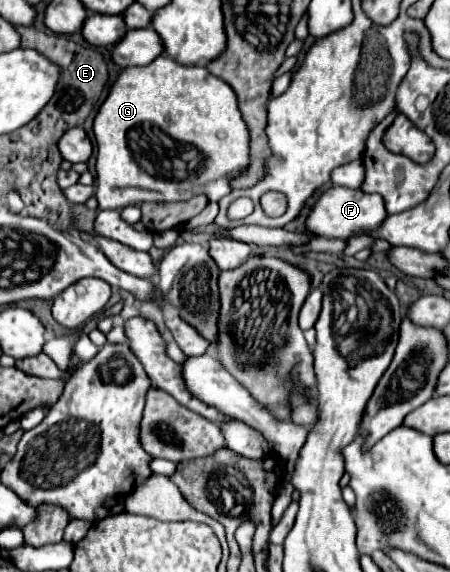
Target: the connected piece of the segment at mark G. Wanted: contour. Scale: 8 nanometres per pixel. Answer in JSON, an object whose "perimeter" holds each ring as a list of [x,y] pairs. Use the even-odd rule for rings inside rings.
{"perimeter":[[[168,55],[156,57],[156,61],[146,67],[128,67],[120,73],[110,95],[98,109],[94,135],[98,145],[96,199],[100,211],[140,203],[188,201],[196,195],[206,195],[208,201],[220,201],[232,191],[230,181],[242,175],[250,165],[248,125],[238,109],[232,87],[206,71],[206,67],[184,67]]]}

